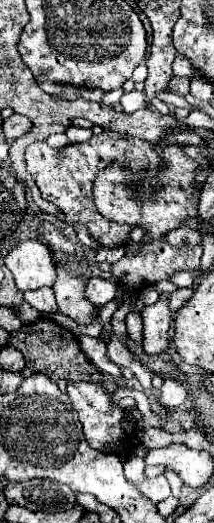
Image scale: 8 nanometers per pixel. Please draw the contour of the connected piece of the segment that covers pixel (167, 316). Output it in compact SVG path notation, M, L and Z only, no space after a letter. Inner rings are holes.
M169 292L159 294L159 300L141 310L143 318L143 350L147 354L161 354L167 350L169 328L171 328L171 310L169 310Z

